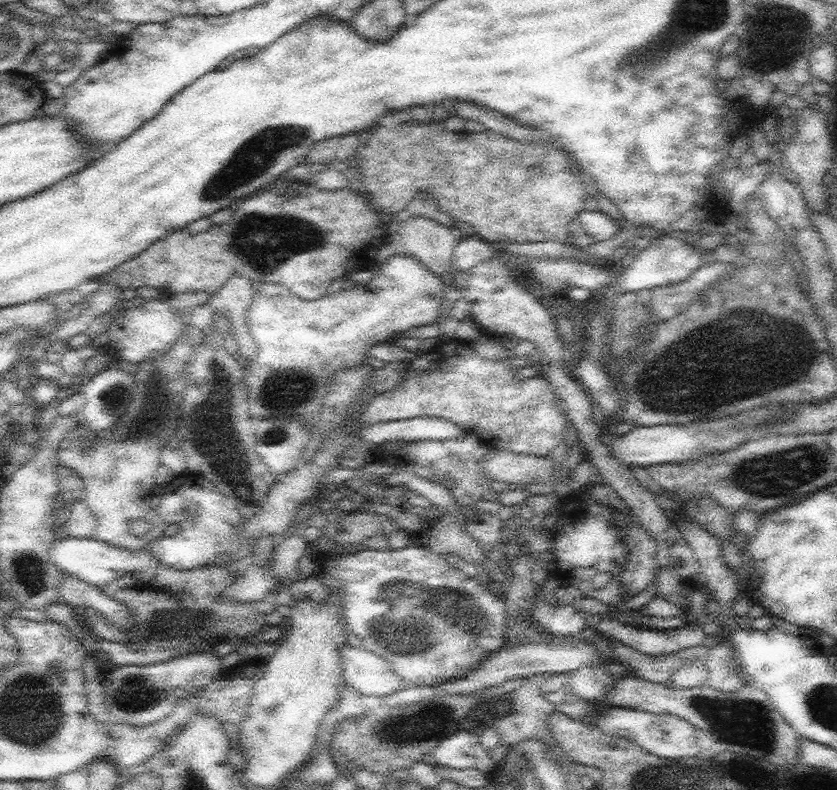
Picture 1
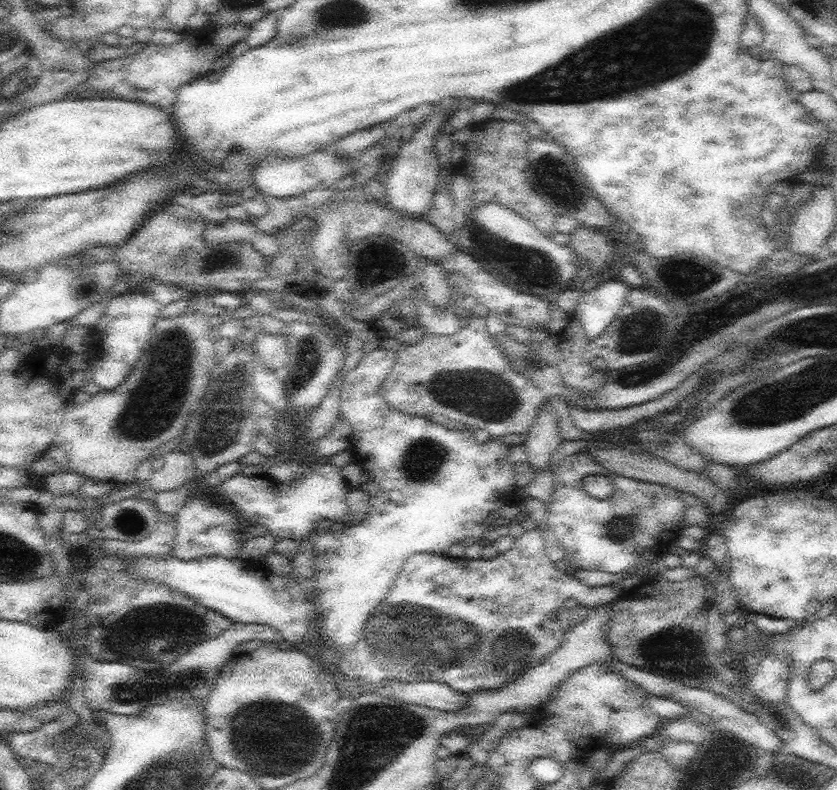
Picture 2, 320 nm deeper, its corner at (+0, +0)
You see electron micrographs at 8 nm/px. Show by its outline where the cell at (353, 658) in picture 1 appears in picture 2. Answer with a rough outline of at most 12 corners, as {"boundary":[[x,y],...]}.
{"boundary":[[425,679],[388,684],[412,704],[446,712],[468,701],[446,683]]}

